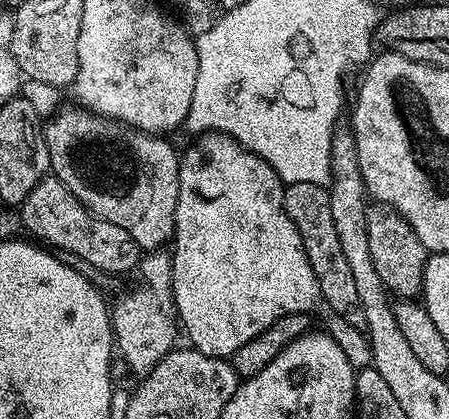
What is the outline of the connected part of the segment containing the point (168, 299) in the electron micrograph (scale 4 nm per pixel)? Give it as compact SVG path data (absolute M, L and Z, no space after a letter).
M150 251L143 256L142 260L139 261L138 267L136 270L136 278L138 277L138 286L135 289L130 289L118 302L113 302L112 308L110 309L110 326L114 329L114 339L116 342L117 352L120 354L120 361L127 365L132 372L135 373L135 378L141 379L146 376L146 374L151 373L152 370L156 367L160 359L164 359L164 355L168 355L170 350L175 348L176 342L174 341L177 337L180 337L180 322L178 320L178 315L174 307L174 292L172 291L172 263L170 262L171 254L166 251Z

